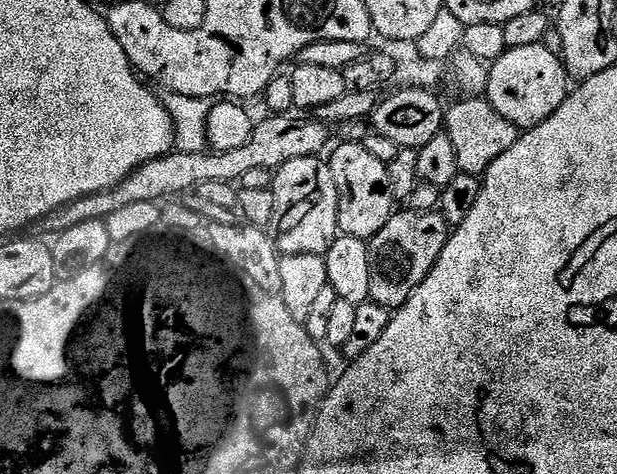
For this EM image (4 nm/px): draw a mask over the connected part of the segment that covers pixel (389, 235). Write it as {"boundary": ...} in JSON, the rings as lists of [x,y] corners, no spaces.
{"boundary":[[[410,210],[396,211],[395,215],[389,218],[389,222],[385,222],[383,229],[370,240],[367,246],[369,250],[369,274],[371,275],[369,282],[370,303],[392,310],[405,306],[405,302],[409,302],[413,290],[417,290],[417,286],[421,286],[421,282],[425,282],[425,278],[433,270],[437,258],[441,258],[441,250],[445,250],[448,235],[449,225],[442,211],[436,210],[425,213]]]}

